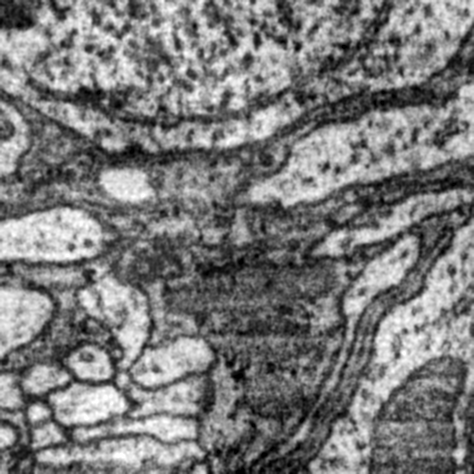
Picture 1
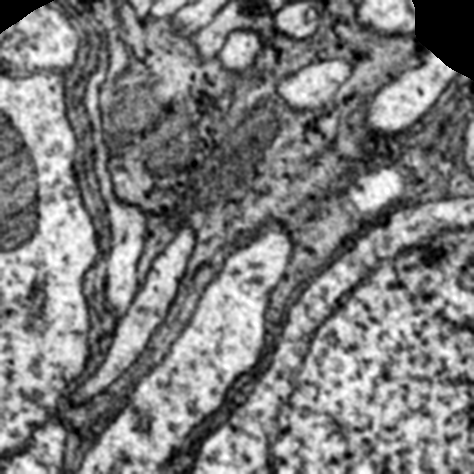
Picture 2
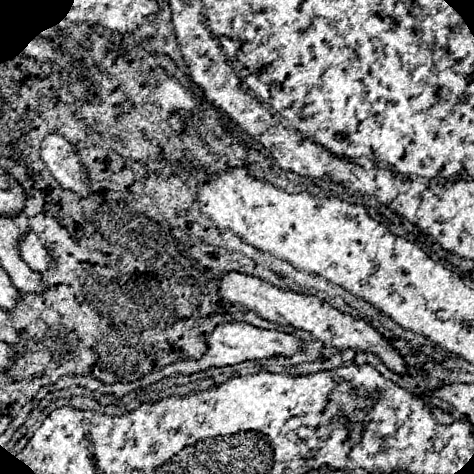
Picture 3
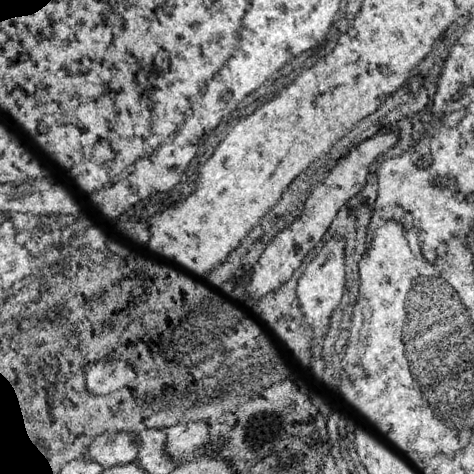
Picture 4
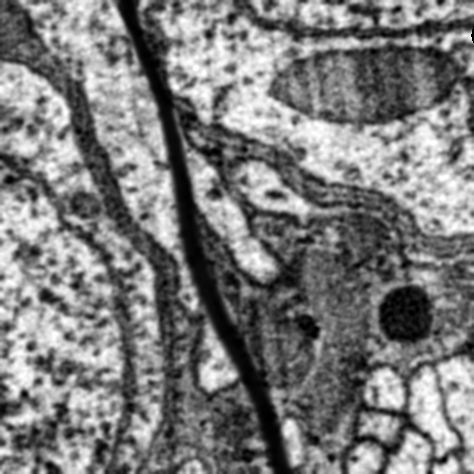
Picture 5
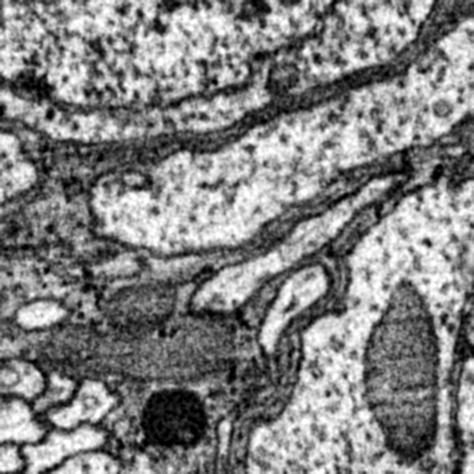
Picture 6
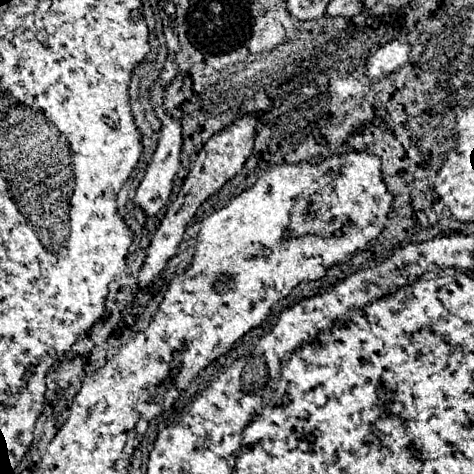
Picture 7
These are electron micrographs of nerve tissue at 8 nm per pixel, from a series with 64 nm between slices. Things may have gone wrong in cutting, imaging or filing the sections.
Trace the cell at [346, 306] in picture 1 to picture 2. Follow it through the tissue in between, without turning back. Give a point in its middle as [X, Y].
[127, 224]

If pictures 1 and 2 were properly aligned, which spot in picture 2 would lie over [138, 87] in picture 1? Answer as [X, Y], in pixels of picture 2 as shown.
[421, 275]

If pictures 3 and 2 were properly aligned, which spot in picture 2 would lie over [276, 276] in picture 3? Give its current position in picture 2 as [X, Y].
[194, 271]

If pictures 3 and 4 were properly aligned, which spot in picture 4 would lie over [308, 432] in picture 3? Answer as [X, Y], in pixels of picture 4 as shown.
[434, 242]

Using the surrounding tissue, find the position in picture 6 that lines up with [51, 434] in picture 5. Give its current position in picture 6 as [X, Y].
[59, 38]

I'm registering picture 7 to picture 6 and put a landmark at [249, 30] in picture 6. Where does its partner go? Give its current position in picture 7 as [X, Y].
[301, 411]

